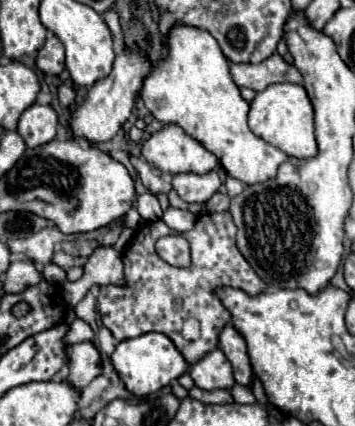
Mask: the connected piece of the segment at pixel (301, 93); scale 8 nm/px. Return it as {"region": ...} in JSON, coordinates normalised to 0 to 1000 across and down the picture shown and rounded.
{"region":[[[817,192],[761,197],[738,216],[727,216],[704,239],[699,296],[721,319],[789,347],[811,366],[879,371],[896,357],[896,338],[885,324],[885,258],[856,202],[845,197],[817,197]]]}

